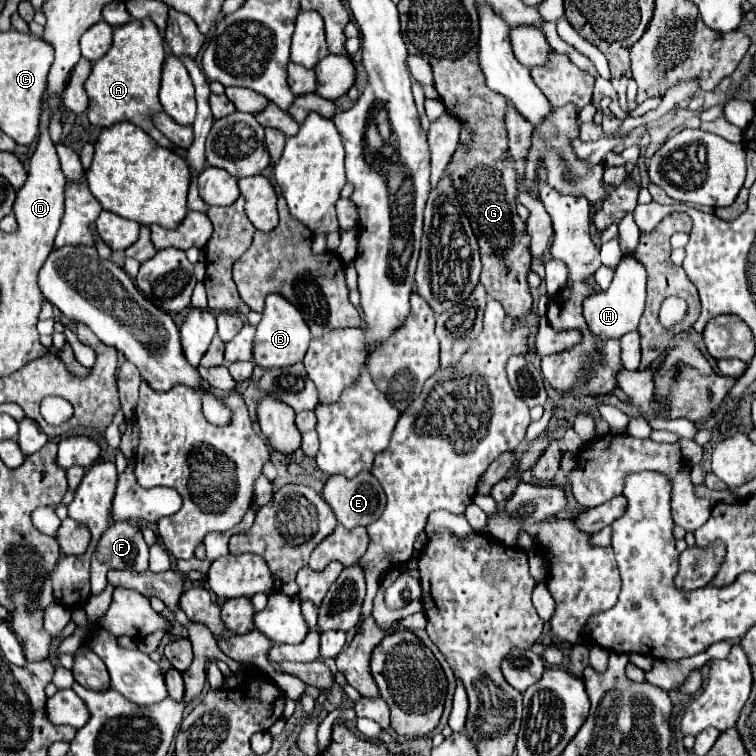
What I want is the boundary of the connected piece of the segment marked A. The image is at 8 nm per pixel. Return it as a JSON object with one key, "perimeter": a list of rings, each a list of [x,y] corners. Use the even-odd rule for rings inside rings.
{"perimeter":[[[132,19],[122,27],[116,27],[110,51],[92,65],[92,73],[84,85],[90,97],[88,121],[96,127],[110,127],[118,121],[130,121],[148,131],[152,137],[158,135],[150,117],[162,111],[162,105],[158,101],[158,89],[164,59],[164,39],[150,19]]]}

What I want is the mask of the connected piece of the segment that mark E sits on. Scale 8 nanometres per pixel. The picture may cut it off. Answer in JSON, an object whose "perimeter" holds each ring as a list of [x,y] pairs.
{"perimeter":[[[362,471],[352,479],[332,475],[324,485],[322,497],[346,529],[374,523],[386,505],[384,491],[370,471]]]}

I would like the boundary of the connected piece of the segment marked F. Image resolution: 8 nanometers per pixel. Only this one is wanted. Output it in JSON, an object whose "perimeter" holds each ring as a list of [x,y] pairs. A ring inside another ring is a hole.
{"perimeter":[[[112,523],[100,537],[90,571],[94,595],[106,587],[106,573],[110,569],[148,569],[148,545],[140,527],[130,523]]]}

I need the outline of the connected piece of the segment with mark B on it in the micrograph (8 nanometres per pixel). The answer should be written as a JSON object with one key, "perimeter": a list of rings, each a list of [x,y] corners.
{"perimeter":[[[272,293],[266,297],[266,305],[262,311],[262,321],[256,327],[256,337],[254,337],[254,363],[260,365],[262,369],[272,369],[272,367],[286,367],[294,365],[304,359],[308,343],[310,343],[310,329],[306,321],[302,319],[302,313],[286,301],[282,295]]]}

